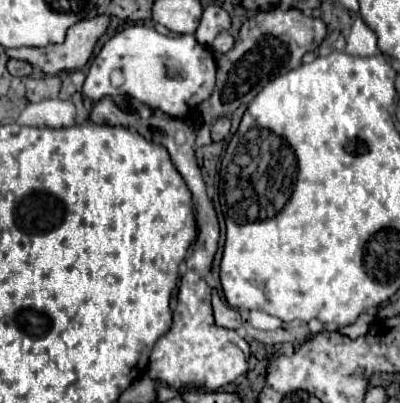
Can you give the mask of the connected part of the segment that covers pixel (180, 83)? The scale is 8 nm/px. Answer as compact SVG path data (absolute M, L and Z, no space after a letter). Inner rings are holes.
M142 22L131 24L112 36L98 56L94 58L88 76L84 80L82 94L90 100L98 102L104 96L124 94L152 106L154 110L162 110L168 116L184 118L194 106L210 98L216 84L216 58L214 52L206 46L200 46L194 34L182 34L176 38L168 38ZM166 58L176 58L182 62L186 78L168 78L168 70L164 66ZM116 76L122 76L122 84Z

